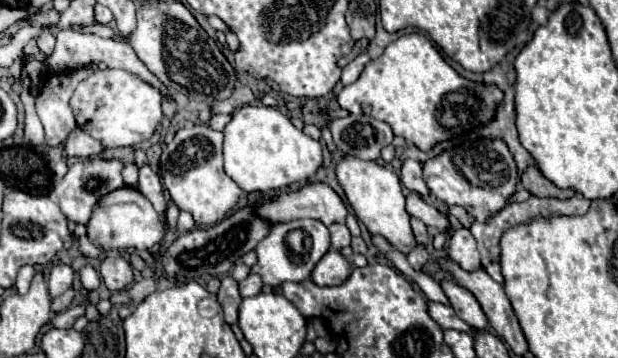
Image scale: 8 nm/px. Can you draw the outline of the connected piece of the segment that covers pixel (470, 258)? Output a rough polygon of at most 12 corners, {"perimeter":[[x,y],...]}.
{"perimeter":[[457,229],[447,245],[449,257],[465,271],[481,269],[475,237]]}

